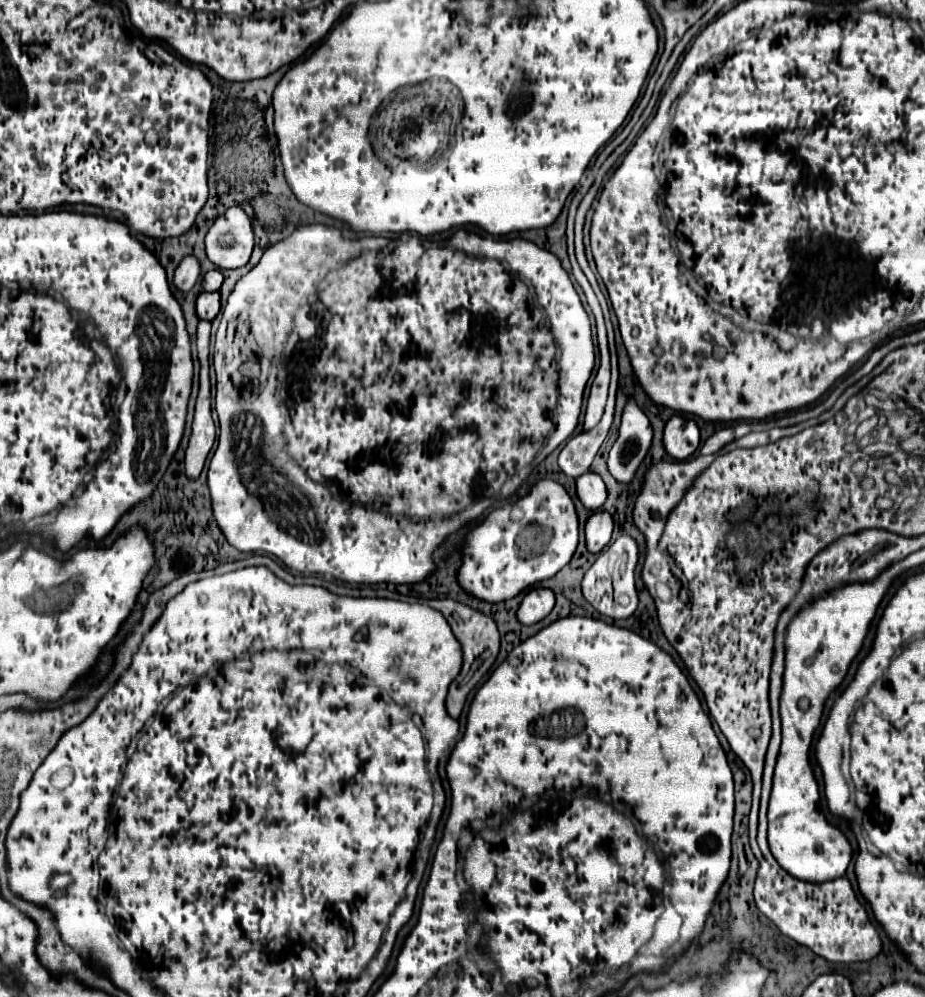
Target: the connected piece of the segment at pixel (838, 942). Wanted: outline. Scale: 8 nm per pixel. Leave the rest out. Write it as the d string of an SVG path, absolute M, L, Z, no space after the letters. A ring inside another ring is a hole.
M773 867L773 873L775 875L757 875L755 903L757 909L767 919L771 919L783 935L797 941L799 945L809 947L815 955L831 963L871 961L881 953L881 935L869 919L865 905L855 895L847 877L825 883L801 883L781 867Z

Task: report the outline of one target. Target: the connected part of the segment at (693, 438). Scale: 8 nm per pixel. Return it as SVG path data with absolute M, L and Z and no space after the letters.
M673 415L665 425L663 443L673 459L687 459L699 447L699 425L691 415Z

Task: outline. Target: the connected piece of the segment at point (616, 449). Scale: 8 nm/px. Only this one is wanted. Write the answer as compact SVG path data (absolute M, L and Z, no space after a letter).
M629 399L621 417L619 439L609 453L609 471L617 481L629 483L635 477L649 451L651 437L653 431L647 415L633 399Z

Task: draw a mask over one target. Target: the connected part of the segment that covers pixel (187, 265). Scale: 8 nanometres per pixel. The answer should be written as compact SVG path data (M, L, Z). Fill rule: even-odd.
M185 257L179 267L175 269L175 277L173 277L173 285L177 287L177 291L189 291L195 281L199 277L199 261L195 257Z

